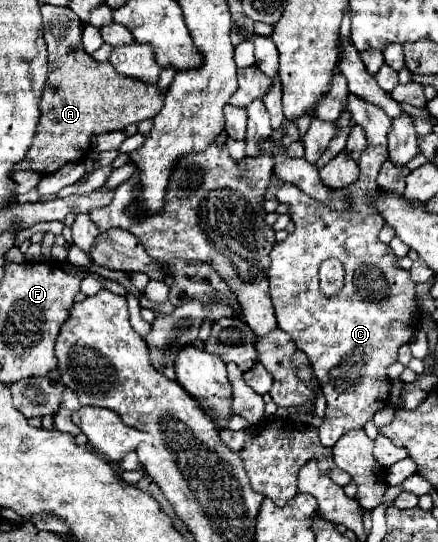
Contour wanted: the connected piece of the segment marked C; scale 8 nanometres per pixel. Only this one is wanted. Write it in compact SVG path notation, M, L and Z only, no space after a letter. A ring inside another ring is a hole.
M354 93L348 95L348 109L368 139L368 147L358 163L358 181L338 190L354 199L354 207L342 211L330 209L306 197L296 185L284 183L276 191L276 199L290 205L288 213L296 229L282 243L274 243L268 269L278 327L290 333L296 347L308 355L326 397L326 421L320 425L320 441L326 447L332 447L350 429L364 429L374 413L390 403L386 369L398 361L398 349L412 339L420 325L416 283L412 283L408 271L398 267L390 245L378 239L384 221L376 209L366 203L378 188L378 169L388 157L386 135L392 119L378 105ZM332 257L342 261L346 279L342 293L326 299L318 287L318 267L324 259Z

